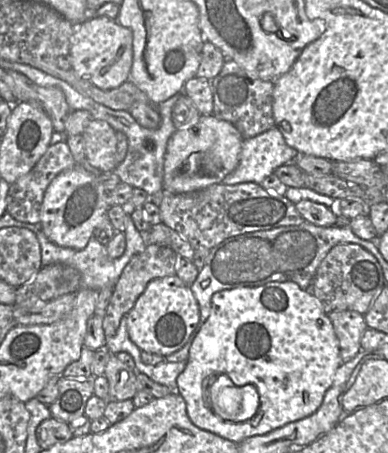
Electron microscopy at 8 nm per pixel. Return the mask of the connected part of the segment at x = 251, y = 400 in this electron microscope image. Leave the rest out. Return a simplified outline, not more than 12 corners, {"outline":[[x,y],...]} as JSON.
{"outline":[[226,375],[210,385],[209,403],[228,421],[247,421],[259,410],[252,384]]}

